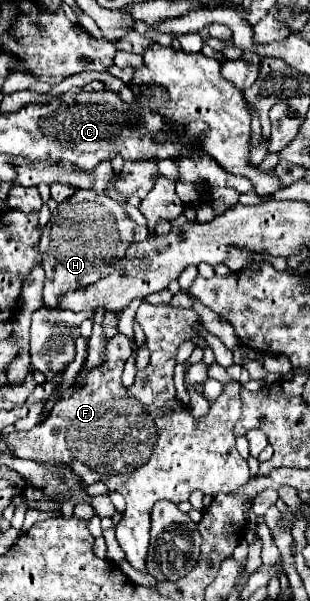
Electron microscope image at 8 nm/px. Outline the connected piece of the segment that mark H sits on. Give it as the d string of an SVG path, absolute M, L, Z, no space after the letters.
M79 189L73 197L65 199L59 203L57 211L51 215L49 223L43 227L39 249L41 249L41 259L43 259L43 269L45 269L45 285L43 285L43 299L49 307L57 307L57 297L69 289L81 289L87 287L101 277L113 273L113 267L119 259L125 257L127 247L133 243L137 223L127 215L127 211L121 207L119 201L99 195L93 189Z

